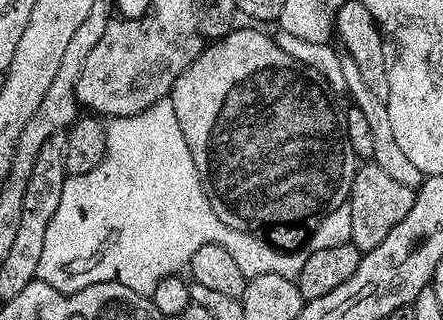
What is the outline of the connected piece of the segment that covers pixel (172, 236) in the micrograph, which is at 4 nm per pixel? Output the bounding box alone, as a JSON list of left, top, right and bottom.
[37,98,310,296]

